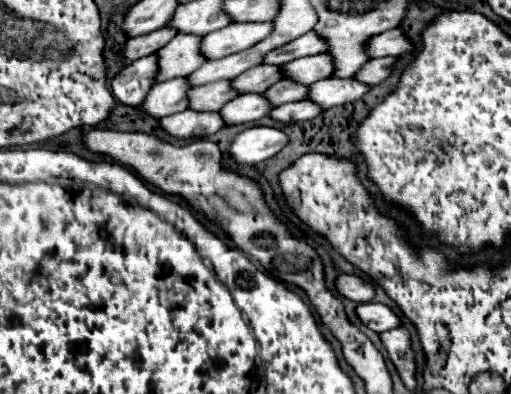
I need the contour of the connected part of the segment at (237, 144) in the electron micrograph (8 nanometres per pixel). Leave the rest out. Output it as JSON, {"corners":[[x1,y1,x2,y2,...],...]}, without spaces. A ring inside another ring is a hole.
{"corners":[[255,126,239,132,227,148,227,156,235,164,251,166,273,158,287,144,287,136,277,128]]}

